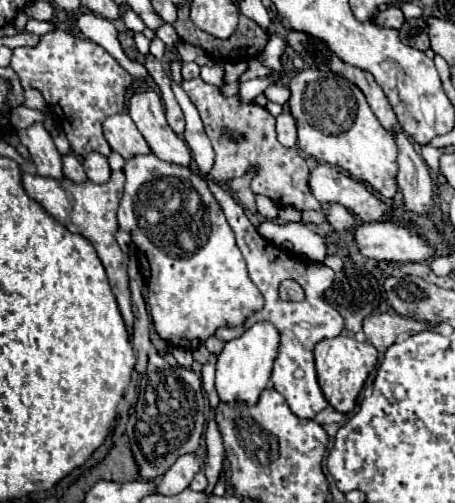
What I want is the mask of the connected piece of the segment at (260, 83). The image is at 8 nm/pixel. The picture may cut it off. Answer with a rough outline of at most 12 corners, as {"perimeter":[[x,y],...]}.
{"perimeter":[[281,77],[255,78],[239,84],[241,102],[253,102]]}

